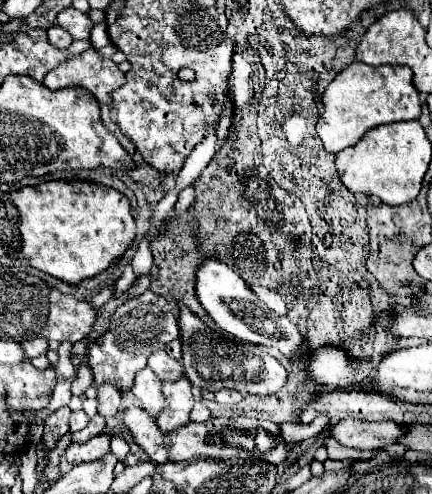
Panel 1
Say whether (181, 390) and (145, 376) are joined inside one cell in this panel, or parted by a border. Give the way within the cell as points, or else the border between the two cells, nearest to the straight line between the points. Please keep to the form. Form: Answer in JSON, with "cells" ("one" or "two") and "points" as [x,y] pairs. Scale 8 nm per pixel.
{"cells":"two","points":[[156,420],[157,418],[159,418],[159,414],[165,409],[166,406],[165,395],[163,394],[163,382]]}

